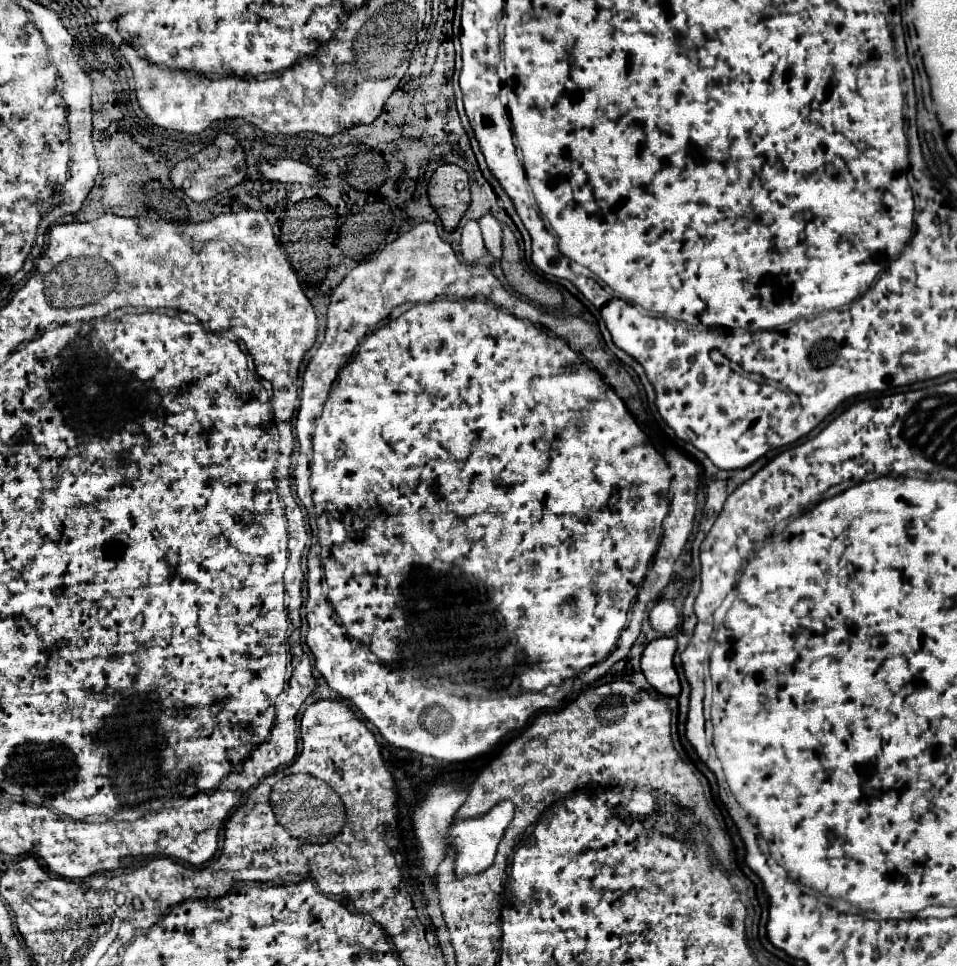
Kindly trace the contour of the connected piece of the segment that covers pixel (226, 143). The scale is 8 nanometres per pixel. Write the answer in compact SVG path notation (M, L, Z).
M230 133L218 135L212 145L208 145L206 149L200 151L200 157L184 159L170 171L170 179L172 179L174 187L186 187L186 183L188 183L188 189L184 189L184 191L194 201L208 201L210 197L240 185L244 181L244 177L246 177L246 155L244 155L242 145Z

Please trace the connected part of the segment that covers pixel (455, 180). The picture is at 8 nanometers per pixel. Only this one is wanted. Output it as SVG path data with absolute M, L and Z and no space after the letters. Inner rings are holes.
M440 165L430 179L430 205L438 213L444 229L452 233L470 205L468 175L458 165Z

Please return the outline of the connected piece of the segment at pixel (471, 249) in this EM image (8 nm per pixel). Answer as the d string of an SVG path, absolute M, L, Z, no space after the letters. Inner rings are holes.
M466 221L464 229L462 229L460 245L462 245L462 257L466 263L476 263L482 255L486 255L482 231L476 221Z

